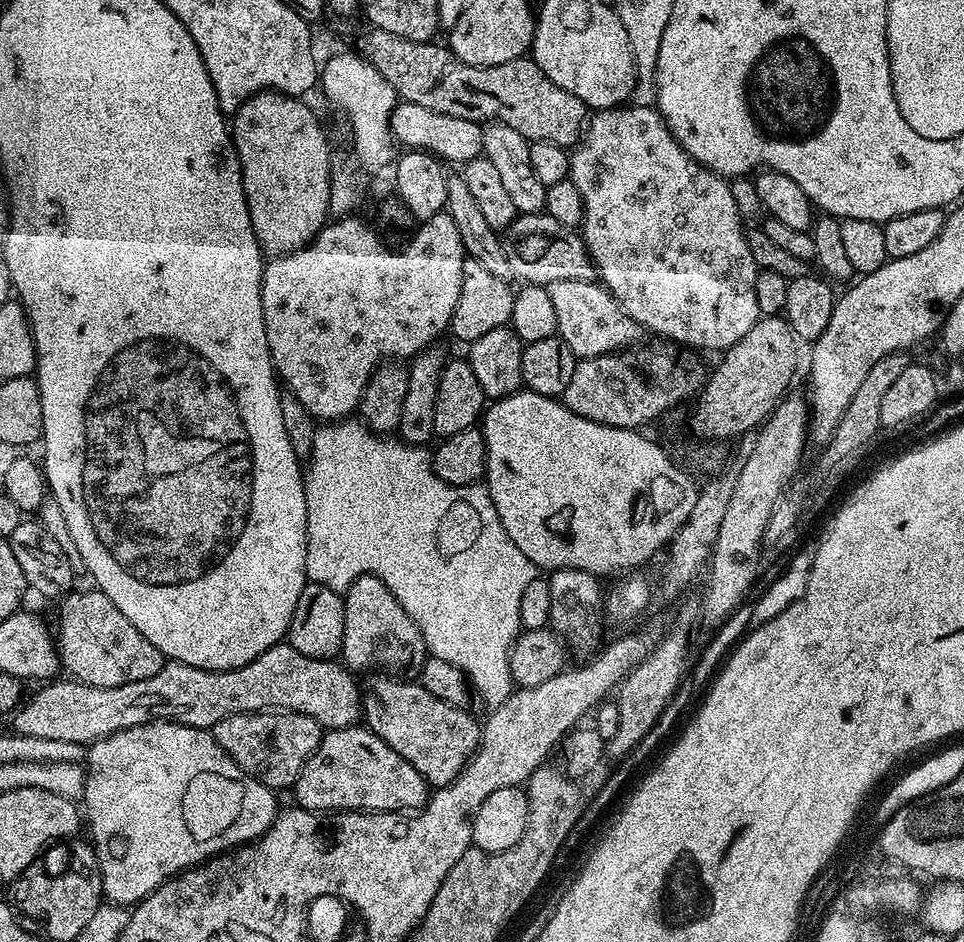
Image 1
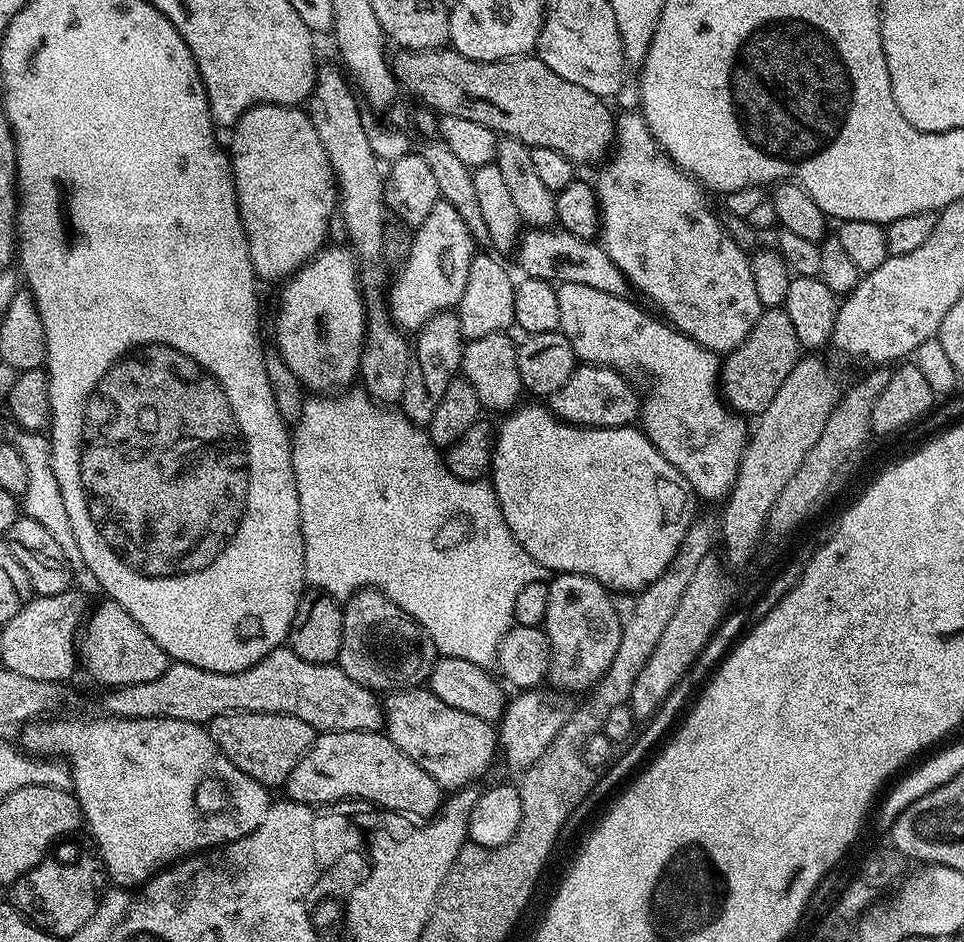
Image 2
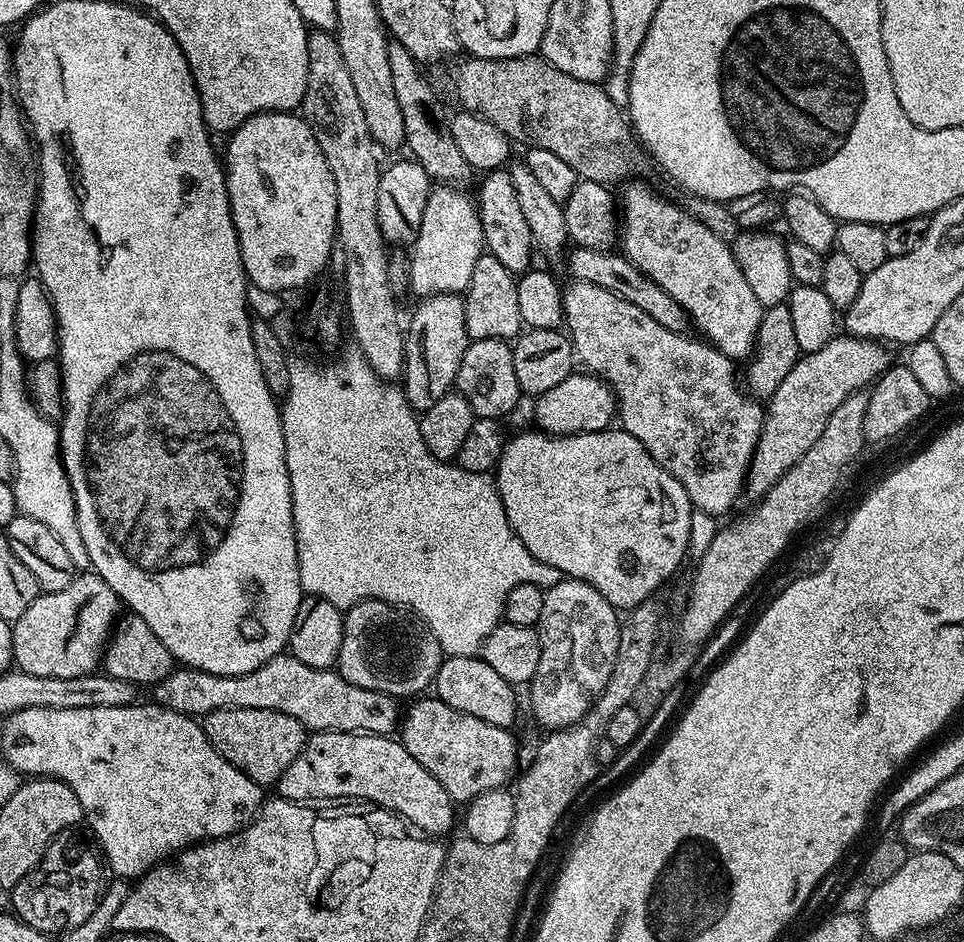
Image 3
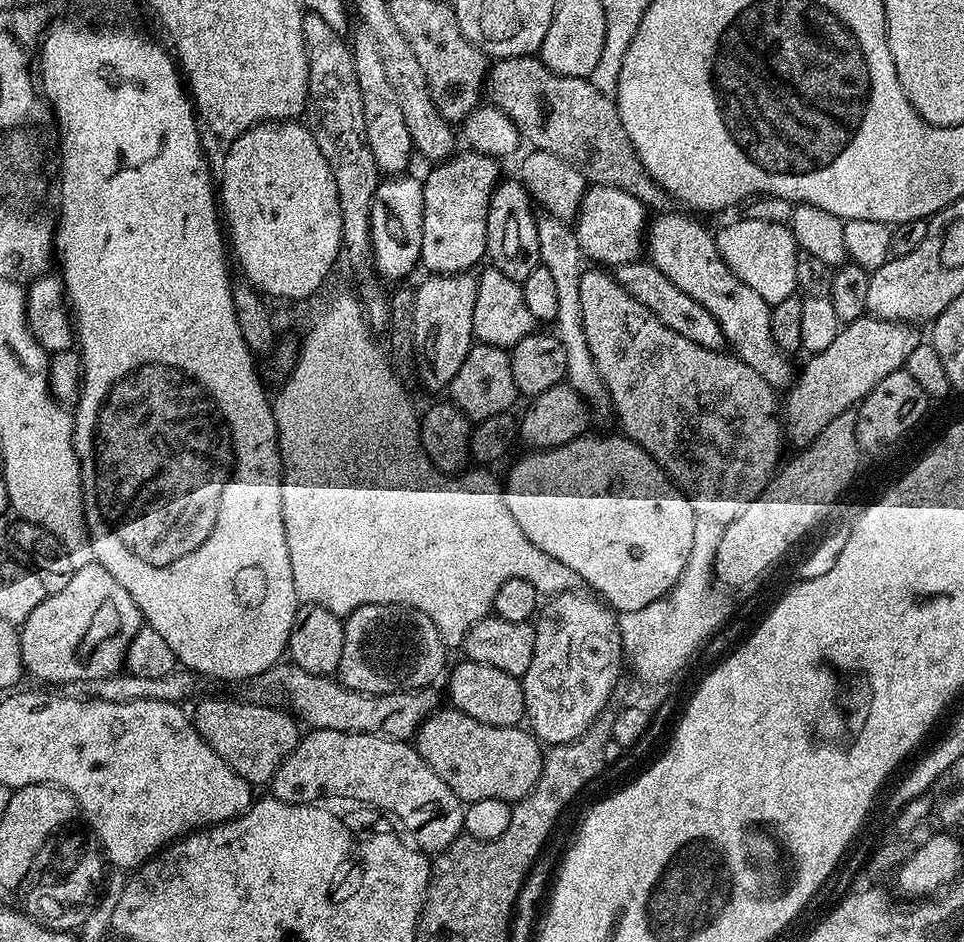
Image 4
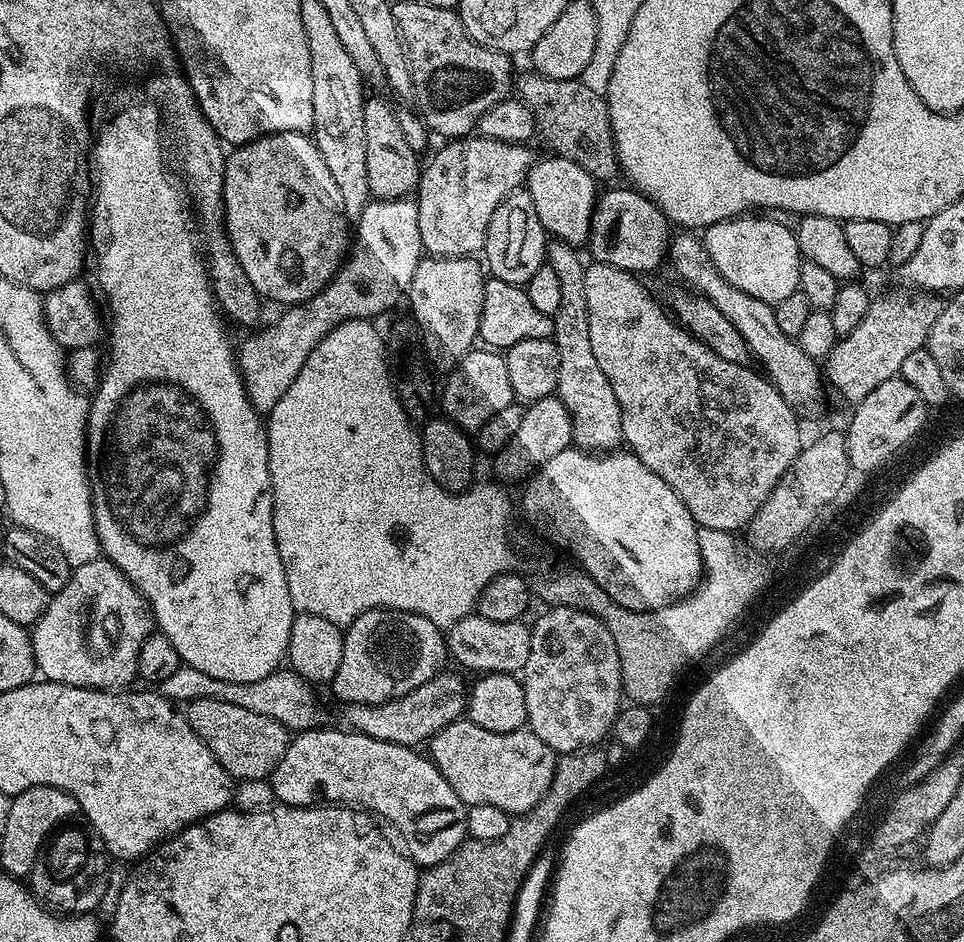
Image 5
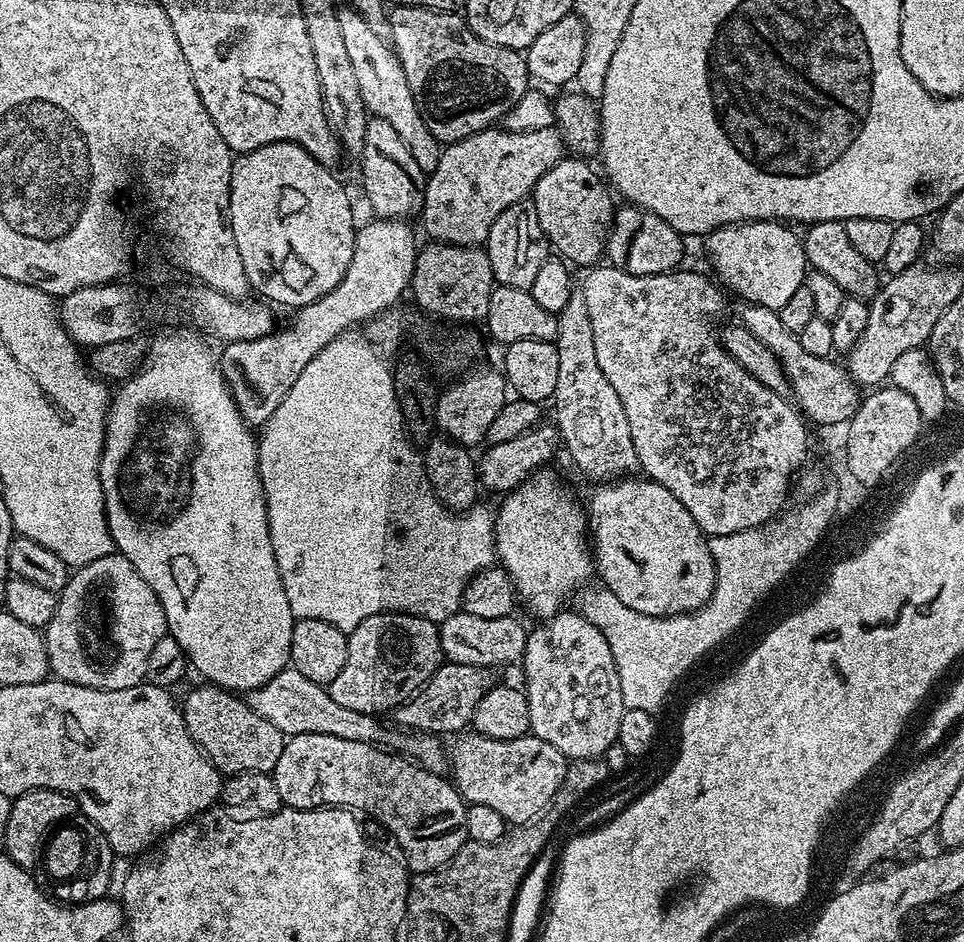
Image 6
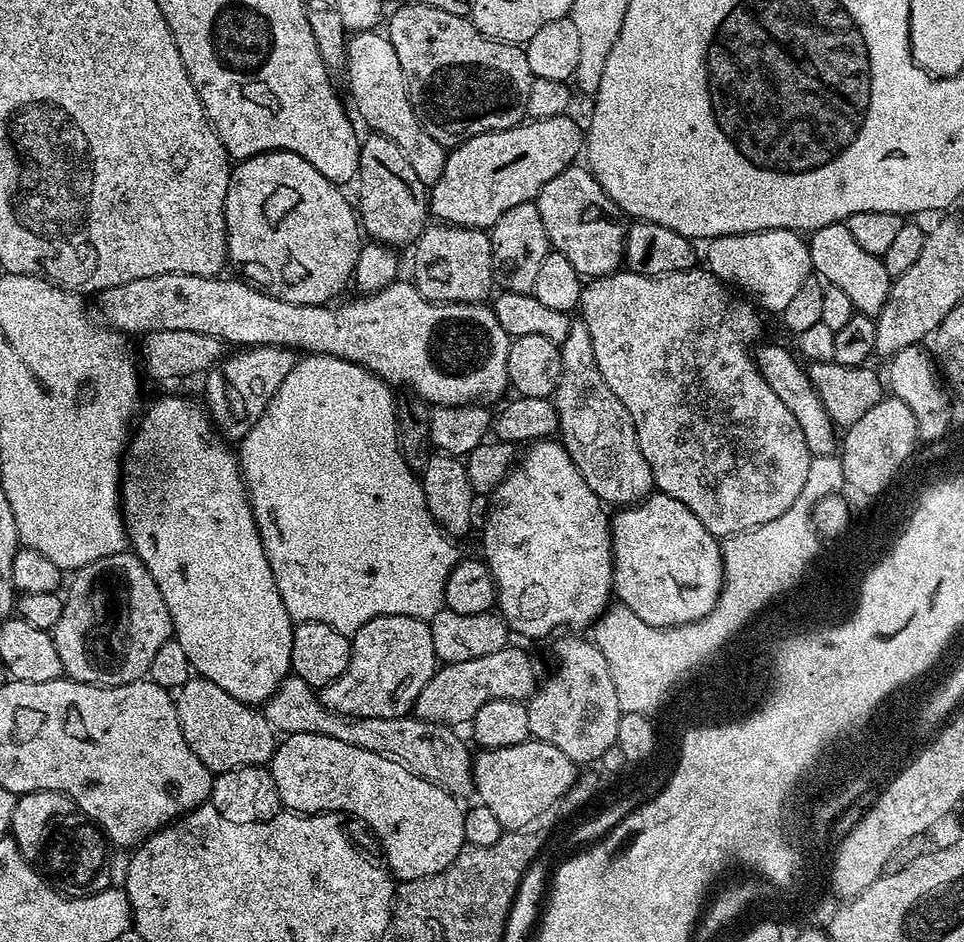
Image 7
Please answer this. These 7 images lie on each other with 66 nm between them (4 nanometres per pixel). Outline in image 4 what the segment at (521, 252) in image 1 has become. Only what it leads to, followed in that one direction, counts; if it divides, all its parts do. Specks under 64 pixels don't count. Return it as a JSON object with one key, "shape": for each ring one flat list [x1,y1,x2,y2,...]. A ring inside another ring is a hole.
{"shape":[[641,258,617,264,614,275,629,294,638,302,642,302,642,306,646,306,646,310,650,310,650,314,654,314,658,322,662,322,662,326,670,326,674,334,682,334,682,338,690,338,690,342,706,350,725,351,726,341,722,334,722,326,718,326,714,314,710,314,710,310,706,310,702,302,694,302,690,294,682,294,682,290,678,290,678,286,674,286,670,278,666,278,666,274,662,274,662,270,658,270,658,266,654,266,651,260]]}

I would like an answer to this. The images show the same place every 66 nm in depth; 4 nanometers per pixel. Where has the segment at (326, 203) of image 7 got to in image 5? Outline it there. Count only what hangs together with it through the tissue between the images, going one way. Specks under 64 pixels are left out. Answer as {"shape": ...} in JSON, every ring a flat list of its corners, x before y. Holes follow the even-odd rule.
{"shape":[[272,132,268,136,259,136,248,144,233,147,227,153,224,161,224,218,228,241,232,244,234,254,238,254,238,262,242,262,242,270,246,270,246,278,254,282,254,290,258,290,265,301,273,300,274,303,280,304,279,306,302,304,312,296,317,296,332,283,332,277,339,272,350,248,350,221,344,213,342,194,338,194,338,185,330,175,326,158,322,158,315,139,303,132]]}

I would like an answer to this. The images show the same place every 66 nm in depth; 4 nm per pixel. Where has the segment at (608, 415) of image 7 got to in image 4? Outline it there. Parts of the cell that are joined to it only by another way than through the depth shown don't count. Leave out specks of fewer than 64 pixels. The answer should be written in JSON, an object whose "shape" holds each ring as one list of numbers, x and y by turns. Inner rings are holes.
{"shape":[[547,214,536,217,538,226,538,254,540,267,550,270,554,287,558,293,558,314,554,321,554,335,562,342,562,350,566,350,566,382,593,409,609,407,608,391,598,374,598,366,594,366,594,358,590,354,590,346,586,343,586,330,582,326,582,300,580,287,582,274,586,270,586,261,582,254,582,246,578,246,573,225]]}

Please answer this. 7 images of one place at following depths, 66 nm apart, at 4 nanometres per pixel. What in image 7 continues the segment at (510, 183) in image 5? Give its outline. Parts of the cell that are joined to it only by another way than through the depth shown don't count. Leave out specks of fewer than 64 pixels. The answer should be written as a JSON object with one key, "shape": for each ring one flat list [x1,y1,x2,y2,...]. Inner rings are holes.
{"shape":[[565,114,562,116,555,116,554,118,542,118,541,120,529,119,527,122,515,124,513,128,507,128,501,132,487,132,486,134,478,134,471,136,469,140,461,140,455,148,448,152,446,158,446,166,442,166,442,174,438,178,438,182,431,185,430,188,430,212,439,223,442,224,456,224,460,228,479,228,481,230,491,230,498,222,498,218,502,214,506,214,506,210,514,210,514,206,522,206,529,202,535,201,539,196,542,186,546,186,546,182,550,182,550,178,555,178,558,174,562,174,562,170,566,170,571,164,577,163,579,154,586,144,586,136,580,128,571,120,571,115]]}

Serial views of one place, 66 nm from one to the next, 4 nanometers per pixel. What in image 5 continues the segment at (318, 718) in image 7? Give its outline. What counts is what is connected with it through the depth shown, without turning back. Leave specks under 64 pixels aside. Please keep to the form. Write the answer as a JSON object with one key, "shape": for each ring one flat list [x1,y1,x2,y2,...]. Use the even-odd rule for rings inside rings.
{"shape":[[182,666,174,670,170,678,162,678,158,691,161,696,180,706,202,698,214,698,218,702,243,706,245,710,254,710,254,714,266,714,266,718,282,722,284,728,296,734,321,727,323,720,320,719,324,716,320,709,320,700,316,697,317,689,291,670,271,672,266,674,266,678,258,678,258,682,222,682,222,678,210,678,210,674,202,674,202,670]]}

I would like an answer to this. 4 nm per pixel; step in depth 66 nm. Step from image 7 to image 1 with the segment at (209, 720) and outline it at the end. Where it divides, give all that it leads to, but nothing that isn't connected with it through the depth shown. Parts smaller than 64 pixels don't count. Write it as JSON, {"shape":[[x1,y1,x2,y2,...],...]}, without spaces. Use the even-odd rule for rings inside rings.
{"shape":[[283,710,230,714,230,718,222,718,210,731,218,746,230,754,240,769,273,790,291,789,295,785,302,766,318,750,325,733,314,718]]}

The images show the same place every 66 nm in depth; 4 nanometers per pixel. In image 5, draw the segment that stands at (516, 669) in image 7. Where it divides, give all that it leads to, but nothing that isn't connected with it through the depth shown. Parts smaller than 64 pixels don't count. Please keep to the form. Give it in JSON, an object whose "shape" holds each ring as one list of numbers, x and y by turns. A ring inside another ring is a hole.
{"shape":[[441,670,436,673,430,682,422,682,418,690,410,690,410,694,402,694,402,698,394,698,385,704,349,704,343,710,344,716,348,719,347,727,353,732,361,732,363,736,378,738,382,742,401,744,407,748,416,748,431,740,432,736,442,730,455,720,461,719,466,712,466,680,459,676,461,673]]}

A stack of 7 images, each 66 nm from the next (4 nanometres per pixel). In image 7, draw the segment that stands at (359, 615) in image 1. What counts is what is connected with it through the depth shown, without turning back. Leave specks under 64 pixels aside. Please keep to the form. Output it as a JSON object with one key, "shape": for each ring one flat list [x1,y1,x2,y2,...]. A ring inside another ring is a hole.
{"shape":[[379,616,350,637,352,653,346,670,334,682,319,689,322,703,343,716,398,718,416,707,422,686,430,682,438,661,429,621,409,616]]}

